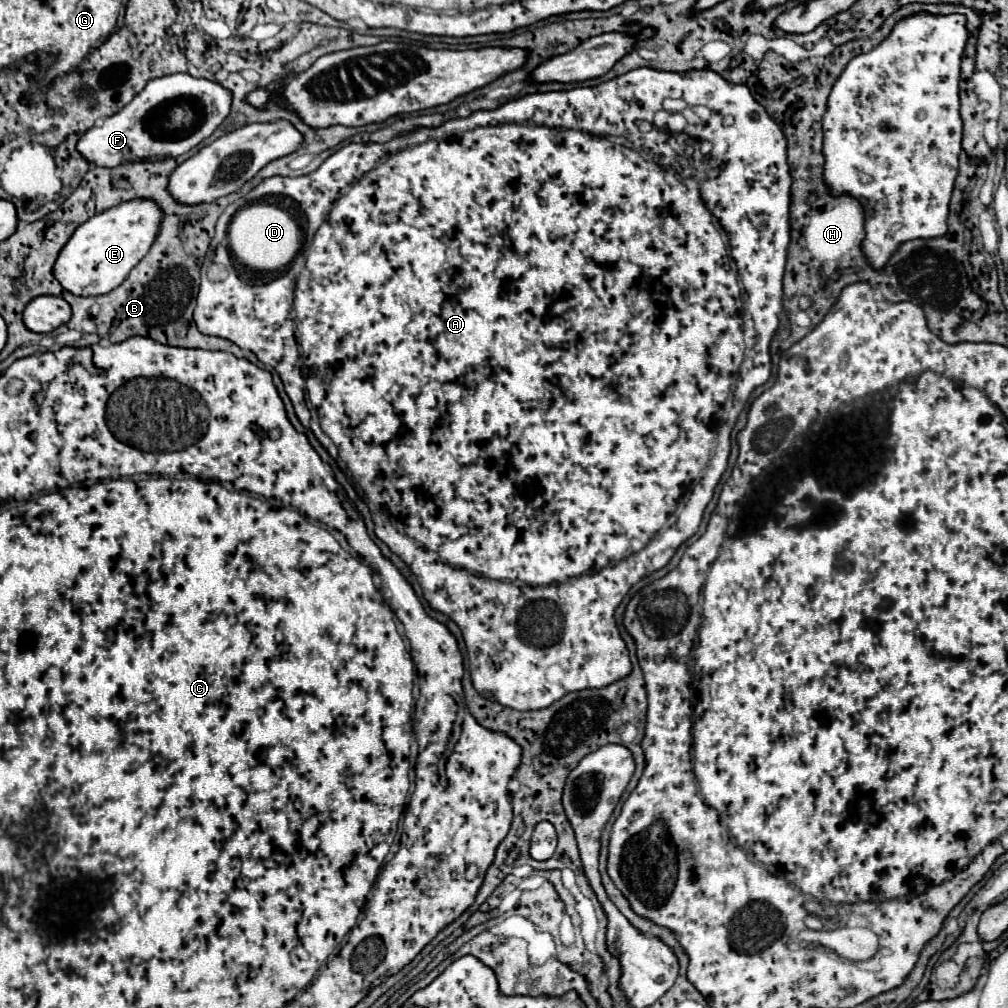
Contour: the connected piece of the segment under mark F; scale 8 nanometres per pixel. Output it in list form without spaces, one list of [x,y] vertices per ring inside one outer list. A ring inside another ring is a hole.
[[[187,73],[167,75],[149,81],[147,87],[139,95],[135,95],[135,99],[129,105],[125,105],[115,115],[107,117],[101,125],[91,127],[79,139],[77,149],[87,161],[99,167],[117,167],[127,161],[141,161],[151,157],[153,159],[177,157],[199,145],[203,139],[207,139],[223,123],[229,111],[231,111],[231,91],[221,83],[209,79],[195,79]],[[175,99],[199,99],[199,103],[203,103],[203,123],[199,123],[199,127],[195,127],[195,131],[191,131],[187,139],[171,139],[171,135],[167,135],[167,139],[159,139],[159,135],[151,135],[151,131],[147,131],[147,115],[151,115],[151,111],[155,111],[159,103],[175,103]]]

